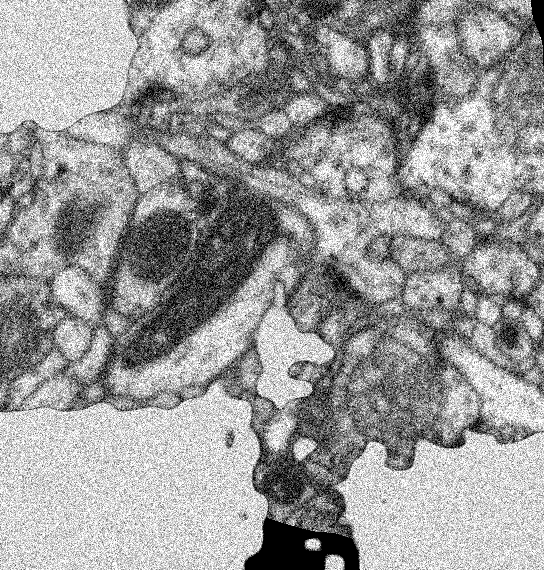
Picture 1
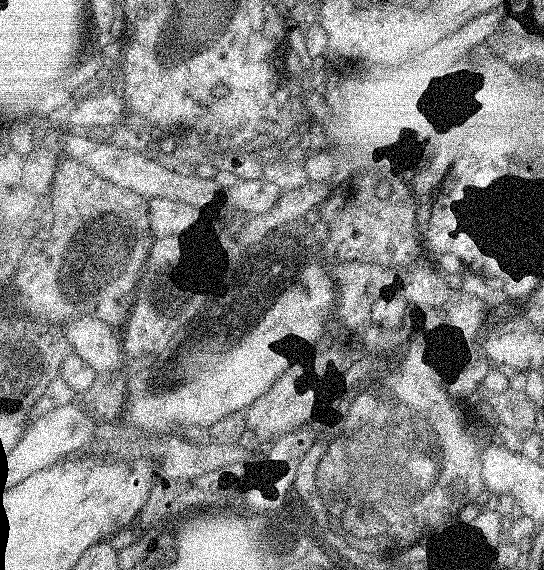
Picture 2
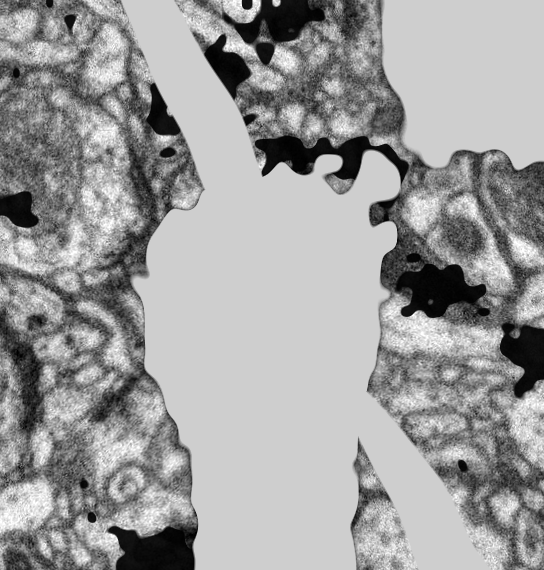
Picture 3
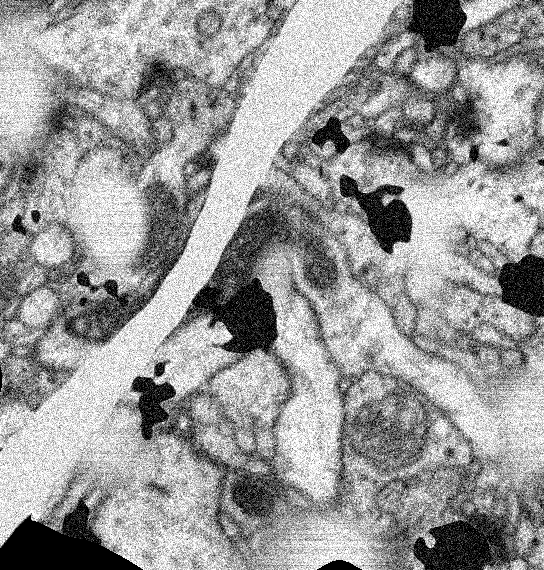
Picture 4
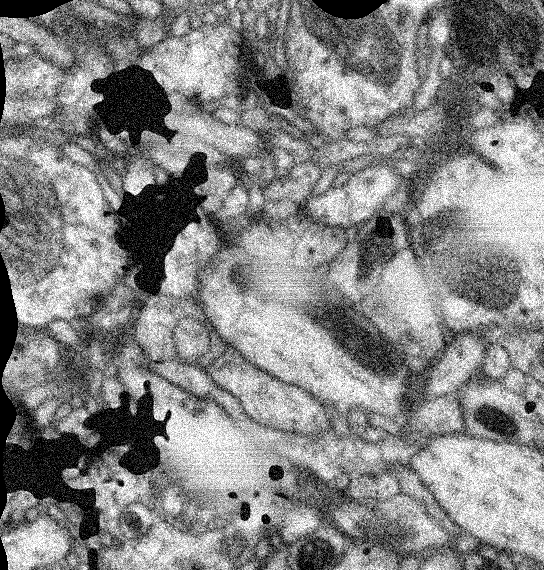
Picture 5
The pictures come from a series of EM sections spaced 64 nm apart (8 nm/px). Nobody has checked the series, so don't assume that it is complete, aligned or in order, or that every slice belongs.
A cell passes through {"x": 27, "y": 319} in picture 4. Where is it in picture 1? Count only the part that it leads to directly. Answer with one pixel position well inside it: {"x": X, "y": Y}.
{"x": 74, "y": 336}

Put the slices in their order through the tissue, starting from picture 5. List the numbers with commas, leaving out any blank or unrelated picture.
5, 3, 2, 1, 4

